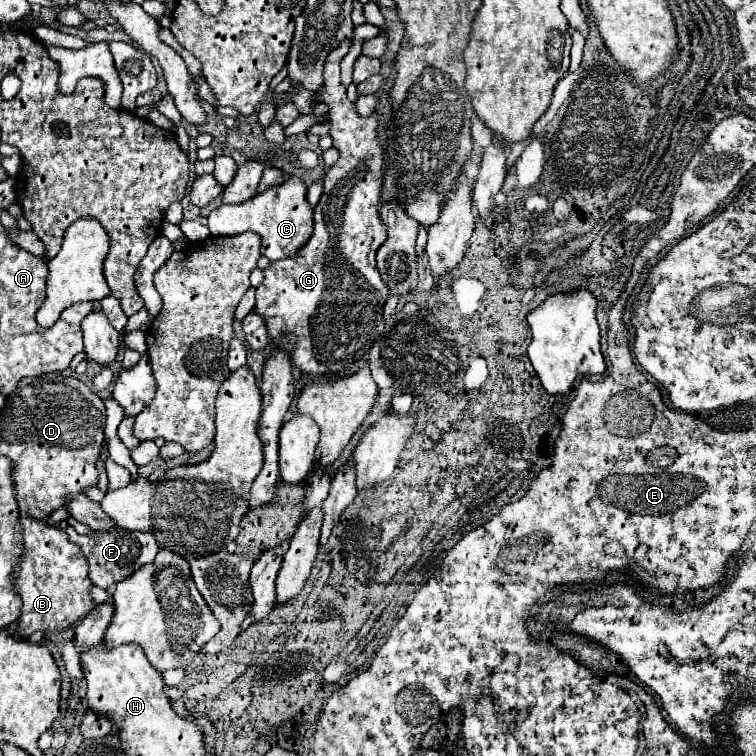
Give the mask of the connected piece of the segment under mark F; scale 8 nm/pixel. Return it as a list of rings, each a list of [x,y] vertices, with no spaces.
[[[61,522],[58,526],[84,552],[84,558],[90,564],[90,580],[92,580],[92,584],[96,584],[96,586],[100,586],[104,590],[110,590],[120,580],[126,580],[132,572],[136,572],[136,568],[140,568],[144,564],[152,564],[152,560],[156,558],[156,554],[160,550],[158,542],[152,536],[152,532],[130,532],[130,530],[122,530],[122,528],[114,526],[108,532],[94,532],[94,536],[80,536],[67,523]]]

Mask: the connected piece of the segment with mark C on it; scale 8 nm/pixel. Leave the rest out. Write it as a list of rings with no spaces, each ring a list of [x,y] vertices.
[[[288,176],[284,184],[270,188],[258,194],[256,198],[246,200],[244,204],[220,205],[208,216],[208,228],[212,236],[234,236],[234,234],[242,234],[250,230],[260,236],[262,240],[260,252],[270,262],[290,258],[310,240],[312,228],[314,228],[312,208],[306,200],[306,190],[308,186],[300,178]]]

